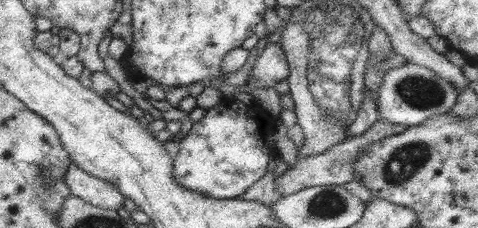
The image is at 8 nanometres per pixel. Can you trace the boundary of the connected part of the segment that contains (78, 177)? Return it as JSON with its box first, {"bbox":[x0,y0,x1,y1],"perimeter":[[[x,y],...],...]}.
{"bbox":[65,164,125,211],"perimeter":[[[75,164],[68,169],[65,185],[71,195],[98,208],[117,211],[124,206],[125,198],[113,184],[90,176]]]}

